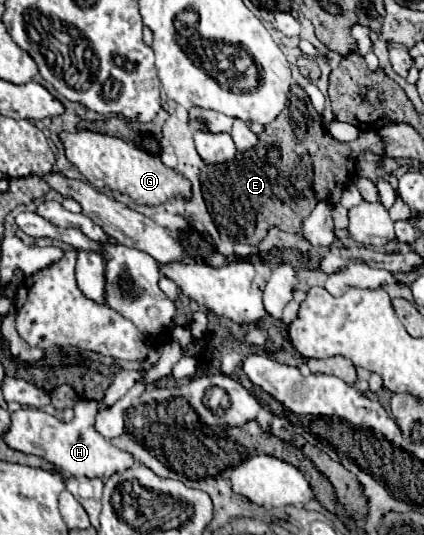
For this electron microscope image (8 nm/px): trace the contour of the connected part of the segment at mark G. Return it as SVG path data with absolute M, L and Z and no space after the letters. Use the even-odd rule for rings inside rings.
M77 129L77 131L61 131L59 139L63 143L69 163L73 163L95 189L111 189L127 193L133 201L145 205L159 205L173 195L189 197L191 193L191 183L173 169L165 167L157 155L149 155L137 149L133 143L127 143L119 137Z

